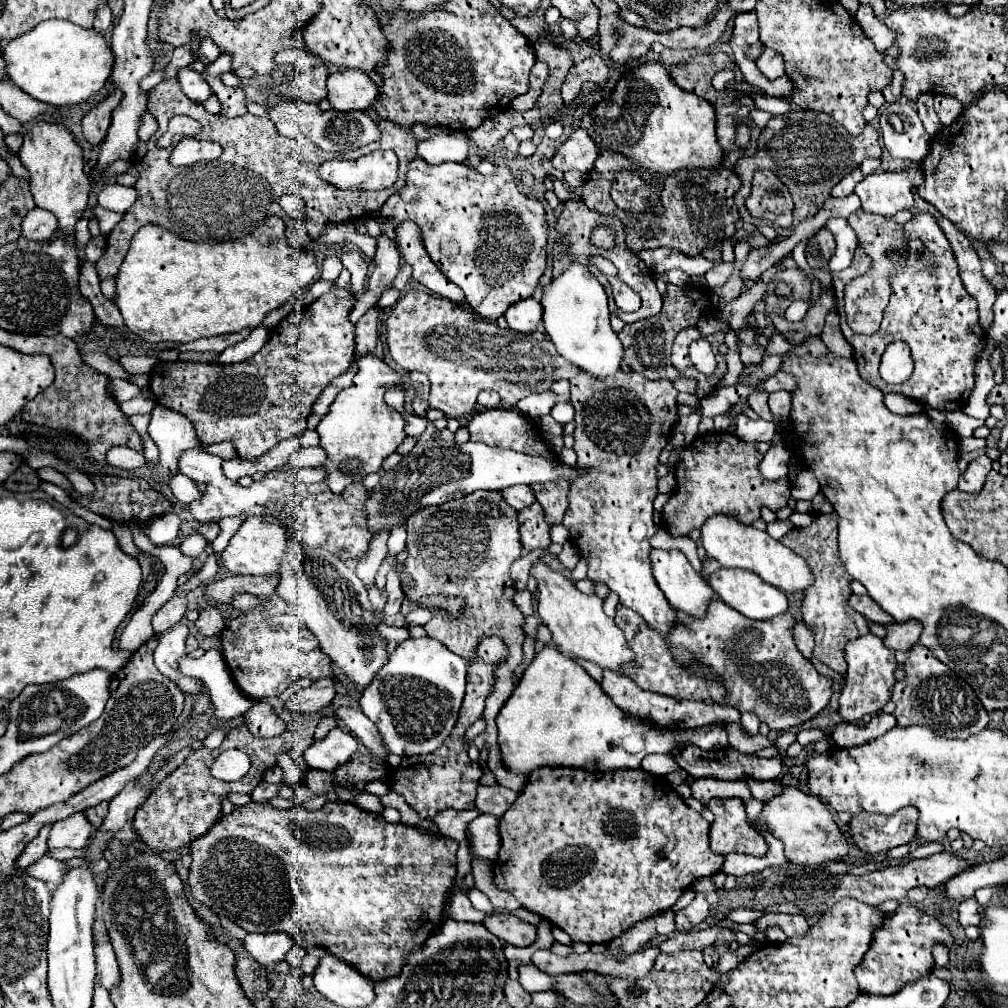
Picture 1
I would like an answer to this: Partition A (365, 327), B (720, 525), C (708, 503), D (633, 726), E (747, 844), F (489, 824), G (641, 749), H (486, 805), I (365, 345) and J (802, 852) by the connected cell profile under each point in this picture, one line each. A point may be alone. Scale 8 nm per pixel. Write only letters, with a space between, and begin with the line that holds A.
A I
B
C
D G
E
F
H
J

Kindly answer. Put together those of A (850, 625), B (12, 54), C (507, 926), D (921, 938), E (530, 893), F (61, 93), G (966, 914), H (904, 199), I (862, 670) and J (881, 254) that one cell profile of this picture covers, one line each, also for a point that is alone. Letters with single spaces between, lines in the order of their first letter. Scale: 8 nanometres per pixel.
A
B F
C
D
E
G
H
I
J

